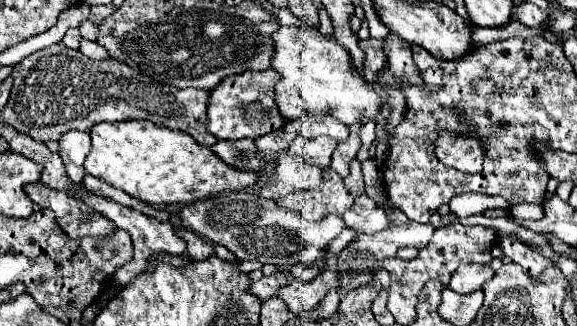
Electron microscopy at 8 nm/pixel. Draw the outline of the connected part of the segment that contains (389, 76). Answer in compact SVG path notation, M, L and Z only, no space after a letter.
M389 34L385 38L385 54L387 54L387 60L389 60L389 68L381 72L381 86L387 86L387 84L395 84L401 88L401 84L397 82L399 78L407 78L409 82L413 84L421 84L421 78L419 78L419 70L413 62L413 56L411 56L411 48L407 42L403 42L401 38L397 38L395 34Z

